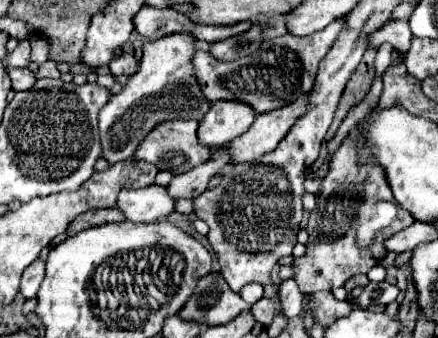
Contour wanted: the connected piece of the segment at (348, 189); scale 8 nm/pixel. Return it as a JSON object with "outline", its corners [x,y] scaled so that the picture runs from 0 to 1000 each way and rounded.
{"outline":[[[808,373],[785,420],[772,432],[772,444],[758,456],[753,485],[749,485],[749,515],[735,533],[731,568],[721,574],[721,615],[708,627],[708,657],[703,657],[703,692],[708,710],[699,722],[699,751],[689,763],[671,769],[676,787],[676,834],[680,852],[694,870],[712,870],[726,858],[763,858],[785,846],[804,817],[813,811],[836,811],[849,787],[858,787],[881,740],[877,740],[877,710],[900,698],[904,686],[932,675],[945,663],[945,645],[936,627],[909,609],[909,639],[904,651],[863,680],[854,710],[836,728],[822,734],[813,716],[813,680],[817,680],[817,621],[831,604],[863,604],[863,598],[895,598],[904,604],[895,562],[881,533],[881,509],[858,473],[840,485],[817,479],[817,444],[822,444],[822,408],[836,396],[831,373]]]}

